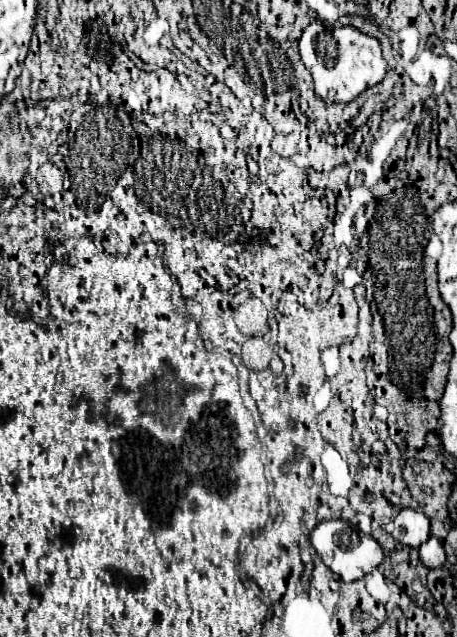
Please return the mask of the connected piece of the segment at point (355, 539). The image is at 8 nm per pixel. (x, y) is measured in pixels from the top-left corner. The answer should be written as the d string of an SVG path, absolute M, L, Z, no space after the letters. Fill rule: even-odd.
M327 520L327 522L319 522L315 526L315 530L311 532L311 542L317 550L317 554L323 558L323 562L337 574L341 576L345 582L353 582L363 578L365 574L369 574L373 568L377 568L383 558L385 552L381 548L381 544L371 536L371 534L363 534L359 532L359 528L351 526L345 520Z

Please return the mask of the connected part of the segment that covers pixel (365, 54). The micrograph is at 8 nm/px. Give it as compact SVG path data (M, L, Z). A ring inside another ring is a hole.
M311 22L299 40L301 60L313 76L315 94L327 104L349 104L367 88L379 84L385 76L387 62L381 54L379 40L359 32L353 26L327 28L321 22Z

